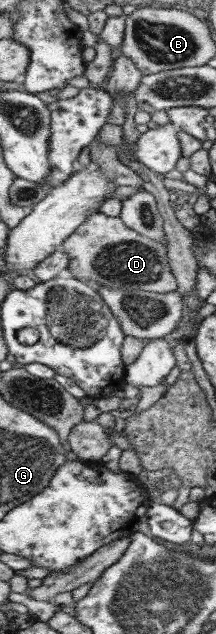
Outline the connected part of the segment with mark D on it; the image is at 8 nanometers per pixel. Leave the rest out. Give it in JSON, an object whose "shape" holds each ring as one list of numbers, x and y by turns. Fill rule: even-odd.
{"shape":[[100,212,88,216,59,248,62,248,69,257,68,271,83,282,94,281,108,289,128,289,134,292,143,290,152,293,168,293,177,289,176,279,170,272,166,245,160,241,153,241,149,237,143,237,137,231,126,227,120,216,111,217]]}

